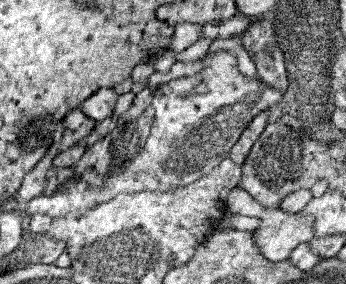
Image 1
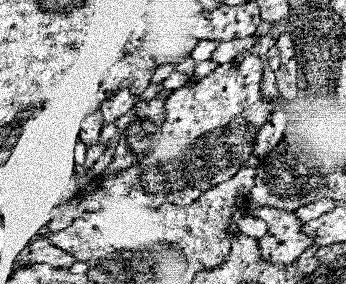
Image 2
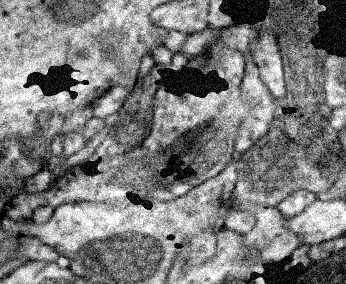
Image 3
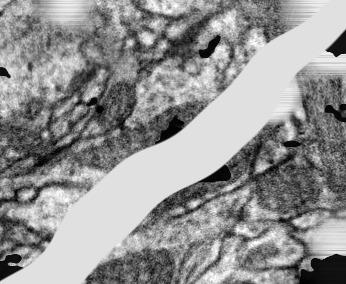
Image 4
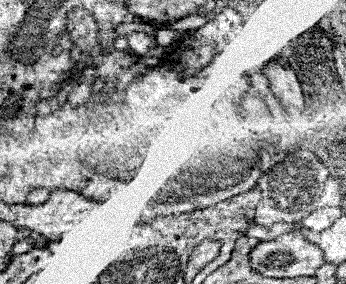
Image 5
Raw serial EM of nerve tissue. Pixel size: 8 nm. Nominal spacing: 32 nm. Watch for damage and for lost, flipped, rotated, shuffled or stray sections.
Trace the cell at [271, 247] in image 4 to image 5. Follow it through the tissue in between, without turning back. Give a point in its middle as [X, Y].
[292, 257]

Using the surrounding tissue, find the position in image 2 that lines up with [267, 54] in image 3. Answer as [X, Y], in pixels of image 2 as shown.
[284, 60]

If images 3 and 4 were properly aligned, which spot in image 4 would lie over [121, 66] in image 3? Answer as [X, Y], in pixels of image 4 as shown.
[103, 47]

